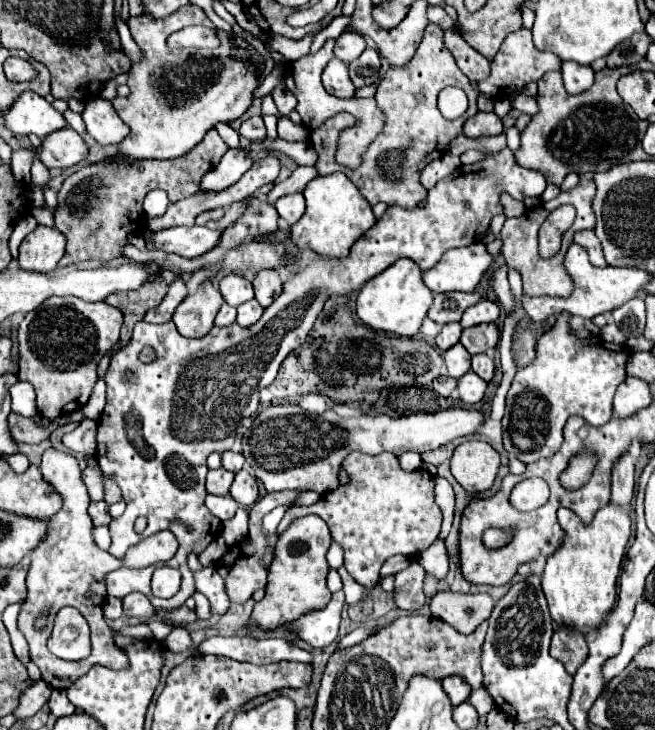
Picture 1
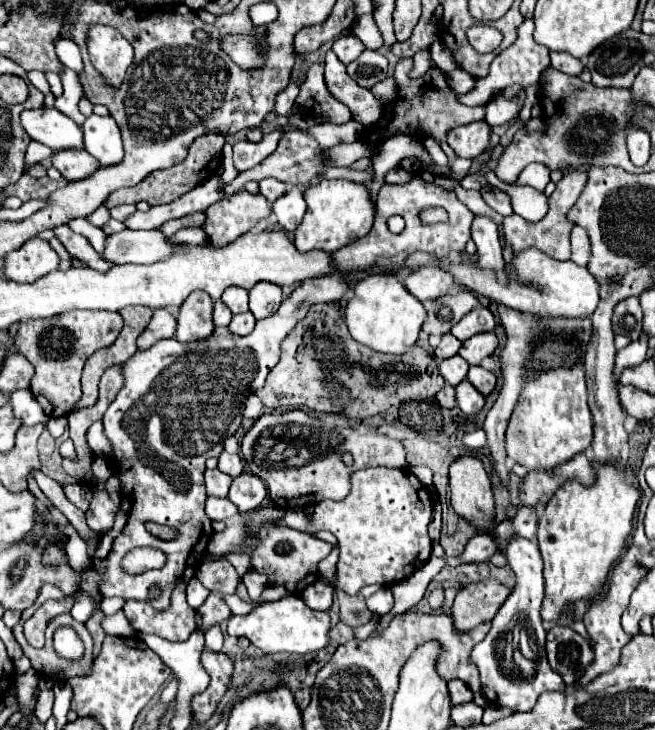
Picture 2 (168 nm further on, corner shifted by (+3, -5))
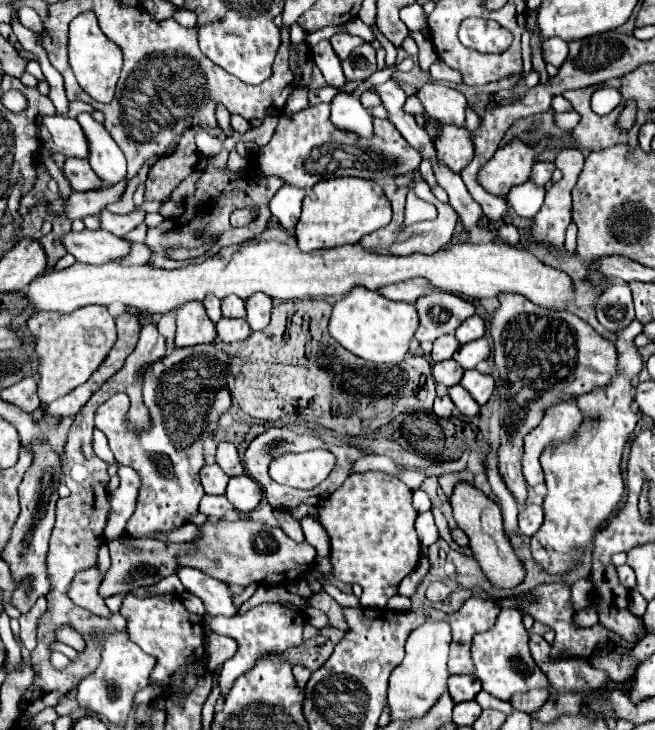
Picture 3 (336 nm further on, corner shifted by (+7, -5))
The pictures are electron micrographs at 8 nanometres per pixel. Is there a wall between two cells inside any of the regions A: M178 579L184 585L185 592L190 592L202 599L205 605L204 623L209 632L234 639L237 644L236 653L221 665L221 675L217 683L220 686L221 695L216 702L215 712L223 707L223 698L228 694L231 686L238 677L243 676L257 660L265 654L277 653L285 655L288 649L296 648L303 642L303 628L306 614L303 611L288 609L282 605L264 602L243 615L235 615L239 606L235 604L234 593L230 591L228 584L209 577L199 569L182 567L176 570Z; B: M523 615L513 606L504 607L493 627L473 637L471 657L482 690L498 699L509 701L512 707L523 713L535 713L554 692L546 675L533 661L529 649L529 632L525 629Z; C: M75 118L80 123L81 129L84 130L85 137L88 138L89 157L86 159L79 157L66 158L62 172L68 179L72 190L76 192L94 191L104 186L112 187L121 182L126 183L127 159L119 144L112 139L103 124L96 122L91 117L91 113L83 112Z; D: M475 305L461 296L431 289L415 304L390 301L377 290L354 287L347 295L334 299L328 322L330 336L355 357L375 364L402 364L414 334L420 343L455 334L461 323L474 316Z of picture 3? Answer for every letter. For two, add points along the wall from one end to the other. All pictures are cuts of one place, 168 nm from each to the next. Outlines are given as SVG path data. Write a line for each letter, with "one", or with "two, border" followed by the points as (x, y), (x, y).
A: two, border (234, 615), (215, 614), (205, 616)
B: two, border (549, 693), (543, 688), (533, 688), (529, 691), (518, 691), (510, 700)
C: two, border (87, 157), (92, 171), (105, 185)
D: two, border (415, 304), (418, 315), (418, 325), (415, 333)

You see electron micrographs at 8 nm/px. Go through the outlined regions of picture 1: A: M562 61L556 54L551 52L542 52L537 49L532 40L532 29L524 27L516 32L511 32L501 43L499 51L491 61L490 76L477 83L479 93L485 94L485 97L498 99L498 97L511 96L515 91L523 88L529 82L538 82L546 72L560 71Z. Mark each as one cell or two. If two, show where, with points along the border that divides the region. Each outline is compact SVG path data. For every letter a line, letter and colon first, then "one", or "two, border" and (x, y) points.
A: one

